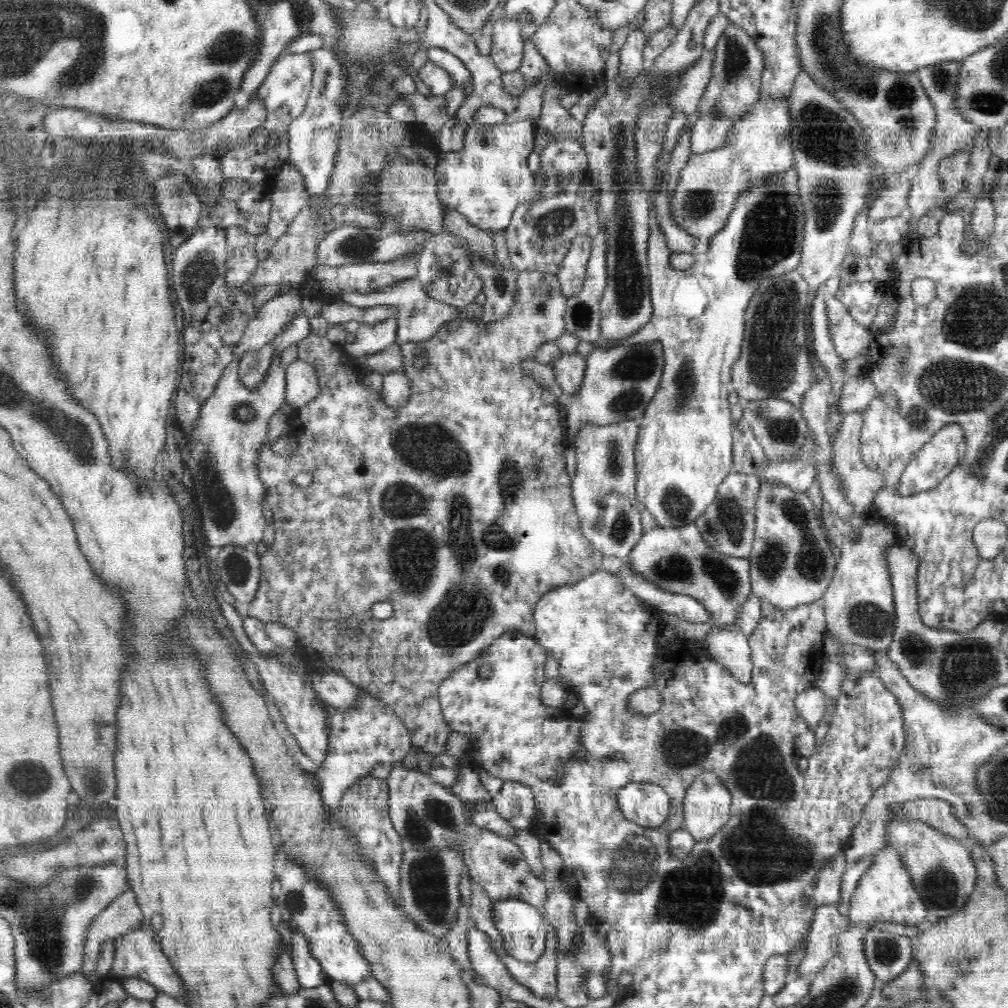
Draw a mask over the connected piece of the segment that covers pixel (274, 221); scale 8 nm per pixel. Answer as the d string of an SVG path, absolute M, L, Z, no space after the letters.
M290 163L272 178L274 188L269 194L271 214L266 233L276 240L282 236L295 216L308 206L311 194L304 176Z

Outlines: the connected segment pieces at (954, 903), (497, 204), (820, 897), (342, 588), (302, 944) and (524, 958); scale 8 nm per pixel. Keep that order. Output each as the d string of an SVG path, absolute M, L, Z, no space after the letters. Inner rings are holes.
M889 819L886 824L887 842L900 853L902 861L910 871L912 883L927 908L927 917L920 924L927 928L940 918L948 918L960 912L974 890L976 865L972 861L969 846L919 820Z
M493 105L482 106L473 116L473 122L468 125L464 137L464 147L455 154L443 154L438 158L438 151L432 149L425 151L419 160L426 166L435 168L437 185L437 196L440 203L446 208L460 212L470 224L485 231L499 231L505 228L512 221L516 208L530 200L540 198L554 198L559 193L558 179L556 177L544 177L540 172L532 172L527 166L528 156L534 149L534 130L530 119L519 120L518 122L506 121L507 114Z
M844 852L834 855L818 875L815 887L813 903L816 905L839 904L841 894L840 885L845 869Z
M525 271L519 272L518 294L514 297L516 297L516 302L514 302L514 306L512 306L510 314L508 314L504 320L483 323L482 321L472 322L470 320L462 320L458 318L445 322L436 331L436 334L428 340L398 343L401 348L401 352L412 352L412 372L414 372L414 376L422 376L422 378L414 378L414 387L412 390L410 389L410 381L408 381L406 373L404 373L404 368L398 368L383 375L383 387L380 393L370 391L364 383L362 384L362 382L358 380L358 376L356 375L354 368L355 362L348 359L348 356L343 351L341 344L334 343L326 337L320 337L310 333L308 337L298 343L297 358L303 360L304 362L310 363L316 369L321 386L321 394L317 398L314 398L314 400L310 400L308 404L298 407L289 419L291 425L290 435L294 436L294 439L298 444L298 451L295 454L284 457L276 454L271 449L269 444L259 448L259 458L257 460L257 465L259 466L259 479L263 481L266 487L265 501L268 502L273 512L275 536L274 540L272 540L271 549L264 552L261 556L262 574L260 584L254 598L243 608L244 616L255 617L265 623L277 623L278 625L292 630L292 632L299 636L299 650L302 653L302 659L309 666L312 666L315 670L319 670L319 672L332 671L344 675L349 682L352 682L352 684L358 686L361 690L364 690L364 692L375 696L386 706L392 708L394 714L396 714L396 716L406 725L412 744L416 747L422 748L424 753L428 753L432 756L442 755L447 752L446 742L448 742L448 736L450 736L450 733L452 732L450 725L448 725L448 722L446 722L446 719L444 719L444 715L441 712L439 689L442 682L447 680L449 676L452 676L452 673L456 672L456 670L464 664L471 662L472 659L483 656L495 640L500 639L500 636L503 636L506 632L518 631L530 639L535 638L537 634L537 627L533 615L536 605L538 604L538 600L540 600L546 592L556 589L556 586L562 586L562 584L576 584L576 582L580 582L584 576L590 576L592 572L598 572L598 570L602 569L601 562L602 558L604 558L604 555L601 552L598 552L590 544L590 541L587 538L584 538L584 535L582 534L582 527L580 526L578 515L576 514L571 493L571 480L568 478L567 472L565 471L565 452L568 449L568 446L567 439L564 436L564 427L562 425L560 413L558 413L557 398L552 394L552 391L549 388L542 388L531 376L528 376L527 372L524 372L522 367L523 360L535 358L535 350L541 344L555 342L561 335L566 333L564 314L566 312L567 296L564 296L564 293L562 293L559 281L555 275L538 271ZM418 356L423 356L423 360L425 360L425 365L420 368L414 365L414 360L416 360ZM298 474L310 474L310 476L312 476L312 481L308 484L308 486L299 487L298 484L294 482ZM376 602L390 602L393 606L392 617L387 620L377 620L374 618L372 614L372 606L374 606ZM351 617L356 617L358 621L362 622L362 628L360 628L360 632L358 632L354 638L346 640L342 637L341 630L337 628L337 622L339 622L339 619L342 619L342 621L348 621Z
M302 931L292 932L290 954L294 963L296 978L302 988L314 988L328 982L327 974L322 970L320 961L310 953L308 939Z
M517 899L502 900L493 904L492 918L510 956L521 963L536 962L542 956L548 930L539 909Z

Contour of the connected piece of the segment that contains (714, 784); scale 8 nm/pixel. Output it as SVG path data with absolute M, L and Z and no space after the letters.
M714 772L696 777L683 800L683 828L696 842L708 840L731 815L732 797Z

